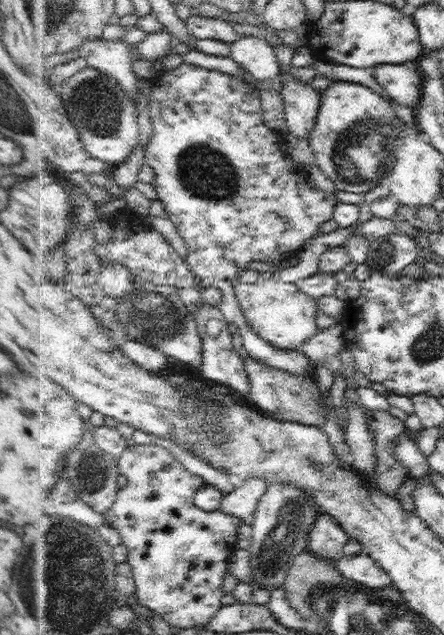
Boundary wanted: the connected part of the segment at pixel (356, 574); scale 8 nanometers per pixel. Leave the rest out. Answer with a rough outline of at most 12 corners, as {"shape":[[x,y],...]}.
{"shape":[[346,555],[341,573],[369,589],[389,589],[394,578],[371,555]]}

